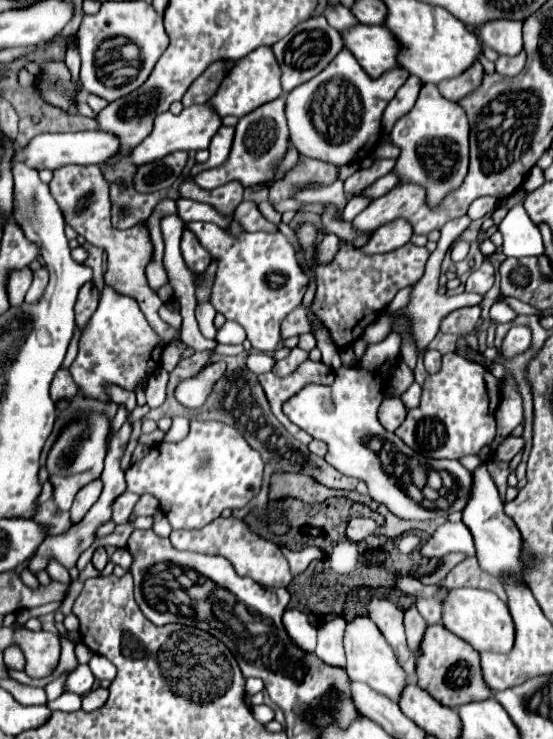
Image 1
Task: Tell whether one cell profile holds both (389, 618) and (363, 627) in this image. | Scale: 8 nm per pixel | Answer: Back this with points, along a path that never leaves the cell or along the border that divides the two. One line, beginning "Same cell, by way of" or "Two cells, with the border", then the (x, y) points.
Two cells, with the border (368, 616), (376, 623), (381, 634), (388, 641), (389, 646), (392, 646), (400, 665), (407, 673), (410, 683)

